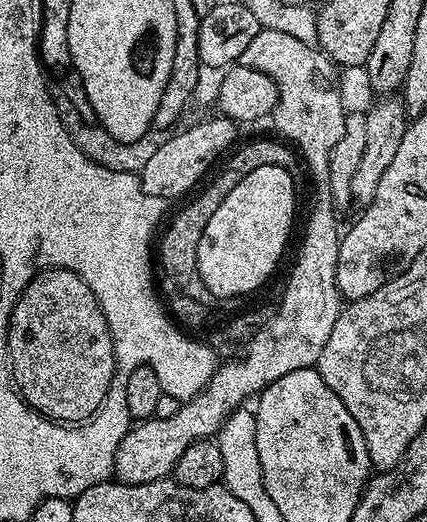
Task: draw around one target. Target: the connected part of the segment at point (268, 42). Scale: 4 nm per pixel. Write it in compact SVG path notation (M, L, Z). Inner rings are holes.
M264 28L246 45L238 63L241 67L258 69L274 80L279 90L279 100L270 119L279 133L277 136L291 144L303 166L305 163L314 181L315 203L306 221L278 313L274 313L264 326L257 328L255 337L247 344L247 357L240 355L217 366L203 390L188 402L183 402L178 413L168 418L141 420L129 428L113 463L113 478L120 483L148 484L167 478L189 445L215 436L225 420L241 408L246 399L251 400L269 384L294 369L315 366L344 308L337 288L338 249L342 231L338 229L337 208L329 187L330 153L334 153L334 145L338 145L342 138L346 118L344 95L340 92L340 79L336 76L338 68L319 46ZM296 119L308 119L308 131L296 131Z

